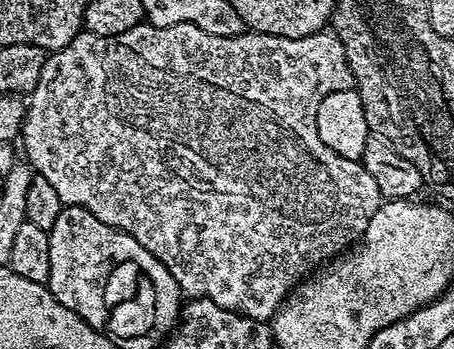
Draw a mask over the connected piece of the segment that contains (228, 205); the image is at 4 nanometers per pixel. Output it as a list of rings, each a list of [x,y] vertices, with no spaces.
[[[142,22],[131,30],[114,36],[96,36],[83,30],[65,48],[52,53],[46,59],[43,74],[39,74],[39,86],[35,86],[35,90],[28,93],[27,96],[25,120],[22,122],[19,144],[21,142],[22,146],[25,147],[26,157],[24,156],[24,159],[29,167],[33,169],[36,175],[47,178],[47,182],[51,182],[51,187],[59,194],[62,205],[87,210],[91,214],[95,214],[95,218],[99,218],[99,222],[103,222],[112,228],[118,228],[120,232],[126,232],[128,236],[135,238],[135,242],[139,242],[139,246],[146,248],[156,260],[163,262],[163,266],[167,266],[167,270],[173,275],[175,282],[186,297],[204,298],[215,302],[215,306],[223,306],[223,310],[238,312],[240,316],[246,316],[252,320],[269,322],[272,321],[273,313],[281,307],[281,303],[284,302],[286,296],[294,291],[297,285],[306,279],[314,269],[334,259],[338,254],[344,253],[346,249],[358,243],[364,237],[375,210],[380,208],[383,203],[379,194],[379,186],[375,186],[375,178],[371,178],[371,174],[367,174],[365,165],[360,160],[343,158],[343,154],[335,154],[335,150],[331,150],[331,146],[323,146],[323,138],[319,138],[319,126],[317,125],[319,102],[323,102],[323,98],[327,98],[327,94],[353,87],[353,75],[347,66],[347,54],[343,50],[343,42],[339,42],[339,38],[329,30],[322,30],[294,40],[282,36],[268,36],[262,32],[252,30],[246,30],[240,36],[207,34],[207,30],[199,30],[199,26],[194,24],[176,24],[175,26],[160,28],[154,24]]]

